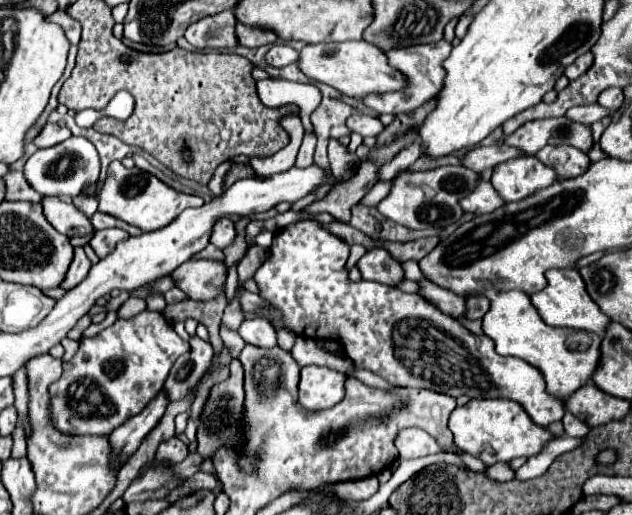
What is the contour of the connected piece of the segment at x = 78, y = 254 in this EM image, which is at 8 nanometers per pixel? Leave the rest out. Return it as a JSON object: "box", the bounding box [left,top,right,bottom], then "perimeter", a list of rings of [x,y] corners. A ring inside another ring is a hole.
{"box":[60,246,92,290],"perimeter":[[[80,246],[74,248],[74,260],[72,260],[72,264],[70,264],[70,270],[68,270],[68,274],[66,274],[66,280],[64,280],[60,286],[66,288],[66,290],[78,286],[78,284],[86,278],[90,266],[92,266],[92,262],[90,262],[88,256],[84,254],[84,248],[80,248]]]}

